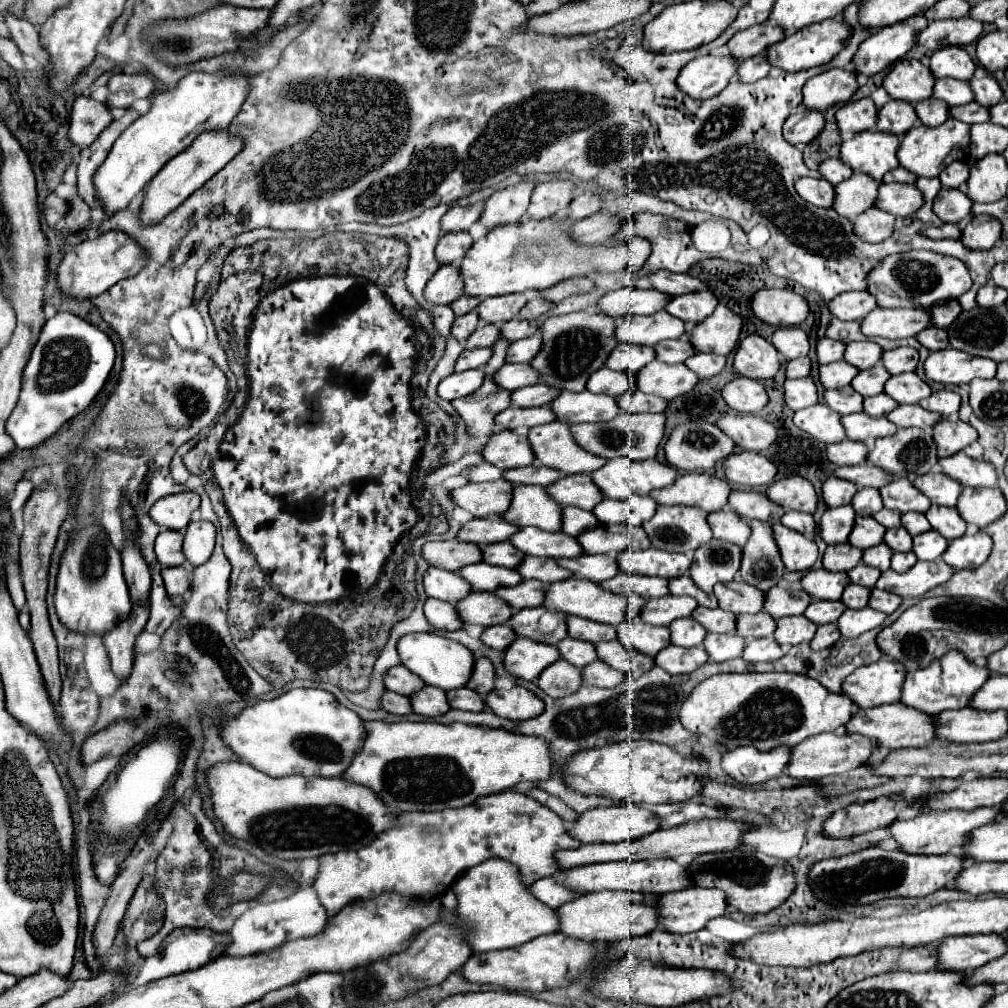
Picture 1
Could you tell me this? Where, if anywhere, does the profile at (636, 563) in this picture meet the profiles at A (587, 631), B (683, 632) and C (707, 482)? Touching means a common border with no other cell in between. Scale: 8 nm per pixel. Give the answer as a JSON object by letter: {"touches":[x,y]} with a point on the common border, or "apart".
{"A":"apart","B":"apart","C":"apart"}

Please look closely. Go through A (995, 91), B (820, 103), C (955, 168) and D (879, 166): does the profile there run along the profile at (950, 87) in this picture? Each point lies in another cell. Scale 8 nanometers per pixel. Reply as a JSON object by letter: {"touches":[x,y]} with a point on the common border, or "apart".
{"A":{"touches":[971,90]},"B":"apart","C":"apart","D":"apart"}

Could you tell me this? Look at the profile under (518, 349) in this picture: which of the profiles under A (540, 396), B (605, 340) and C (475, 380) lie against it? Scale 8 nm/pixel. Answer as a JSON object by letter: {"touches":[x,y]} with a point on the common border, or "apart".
{"A":"apart","B":{"touches":[538,352]},"C":"apart"}

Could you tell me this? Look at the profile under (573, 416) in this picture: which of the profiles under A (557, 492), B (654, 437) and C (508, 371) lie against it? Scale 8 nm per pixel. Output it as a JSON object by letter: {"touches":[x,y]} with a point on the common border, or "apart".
{"A":"apart","B":{"touches":[598,422]},"C":"apart"}

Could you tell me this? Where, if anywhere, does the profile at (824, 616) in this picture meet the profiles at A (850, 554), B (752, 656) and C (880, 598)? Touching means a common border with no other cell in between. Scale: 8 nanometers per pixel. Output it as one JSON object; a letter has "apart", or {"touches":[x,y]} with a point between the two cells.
{"A":"apart","B":"apart","C":"apart"}

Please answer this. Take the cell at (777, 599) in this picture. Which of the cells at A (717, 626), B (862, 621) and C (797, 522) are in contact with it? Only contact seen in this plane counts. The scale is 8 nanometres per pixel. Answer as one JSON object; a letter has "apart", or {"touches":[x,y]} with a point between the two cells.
{"A":"apart","B":"apart","C":"apart"}

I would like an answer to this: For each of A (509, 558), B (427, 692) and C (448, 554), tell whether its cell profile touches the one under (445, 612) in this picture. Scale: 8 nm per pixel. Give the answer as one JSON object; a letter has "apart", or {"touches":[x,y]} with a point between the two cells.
{"A":"apart","B":"apart","C":"apart"}

